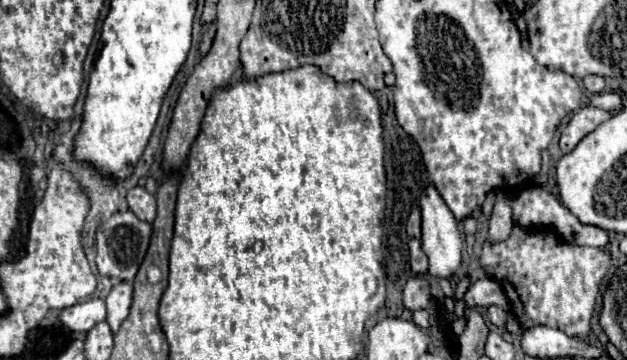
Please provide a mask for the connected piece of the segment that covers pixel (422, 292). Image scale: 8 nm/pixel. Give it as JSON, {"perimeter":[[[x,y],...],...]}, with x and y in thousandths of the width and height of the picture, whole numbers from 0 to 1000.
{"perimeter":[[[654,767],[644,794],[644,850],[660,867],[670,856],[683,856],[683,844],[686,844],[683,778],[670,772],[670,767]]]}

